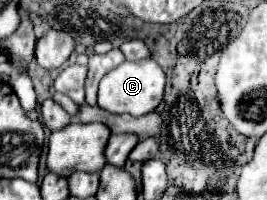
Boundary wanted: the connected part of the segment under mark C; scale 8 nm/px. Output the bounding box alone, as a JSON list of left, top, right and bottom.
[98,60,166,116]

